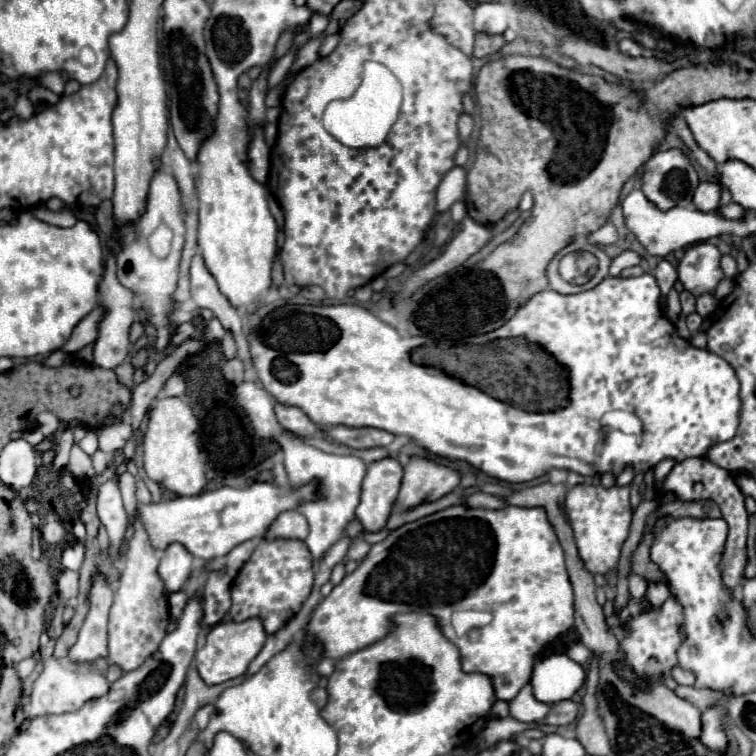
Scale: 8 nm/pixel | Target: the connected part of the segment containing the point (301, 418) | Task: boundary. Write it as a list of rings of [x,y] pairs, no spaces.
[[[273,402],[273,406],[275,406],[275,416],[285,430],[295,432],[299,436],[313,436],[319,432],[319,428],[299,408],[285,406],[281,402]]]

